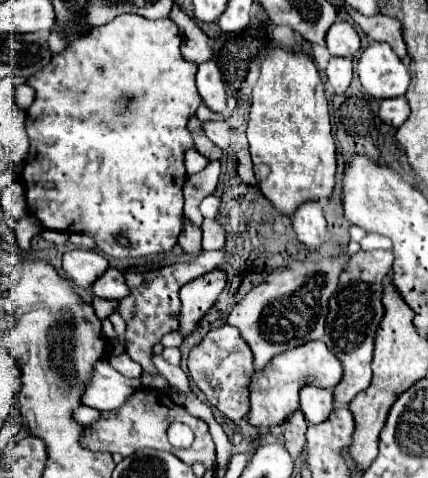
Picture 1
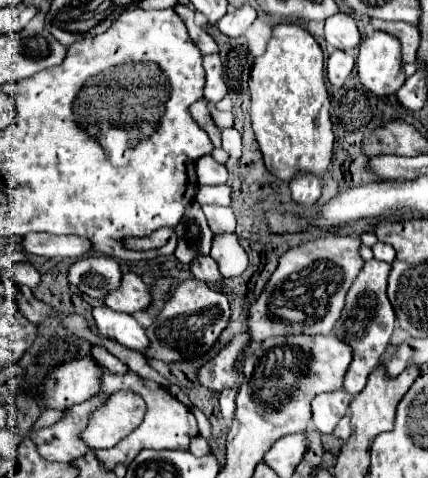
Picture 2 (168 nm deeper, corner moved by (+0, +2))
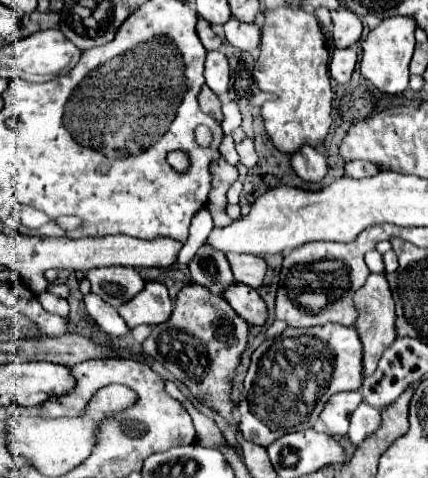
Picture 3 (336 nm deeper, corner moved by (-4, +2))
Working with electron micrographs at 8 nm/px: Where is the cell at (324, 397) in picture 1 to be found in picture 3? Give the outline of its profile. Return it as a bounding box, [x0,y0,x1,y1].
[320,390,362,436]

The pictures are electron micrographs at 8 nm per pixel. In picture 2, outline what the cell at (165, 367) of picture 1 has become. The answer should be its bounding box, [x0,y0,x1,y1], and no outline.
[92,306,150,352]

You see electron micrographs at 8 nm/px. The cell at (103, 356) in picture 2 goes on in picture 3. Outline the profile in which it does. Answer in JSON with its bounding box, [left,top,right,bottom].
[38,292,70,318]

